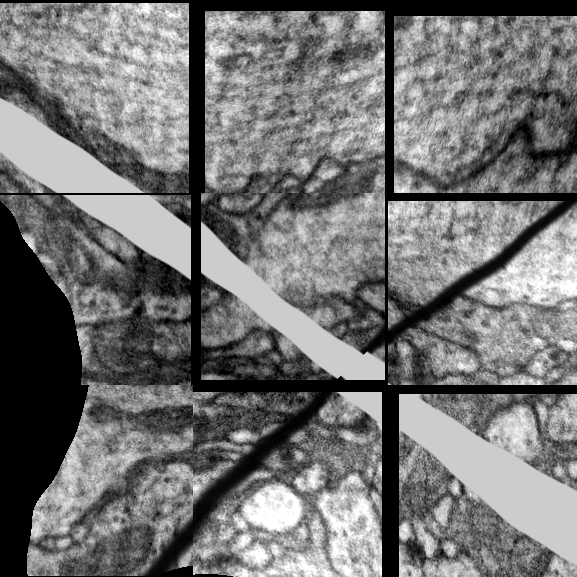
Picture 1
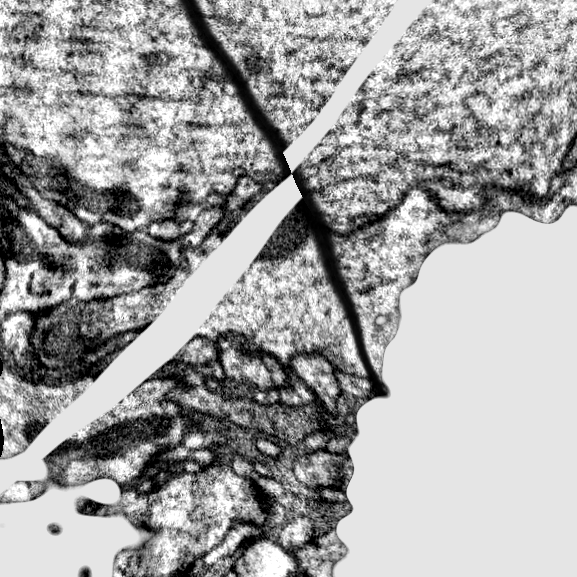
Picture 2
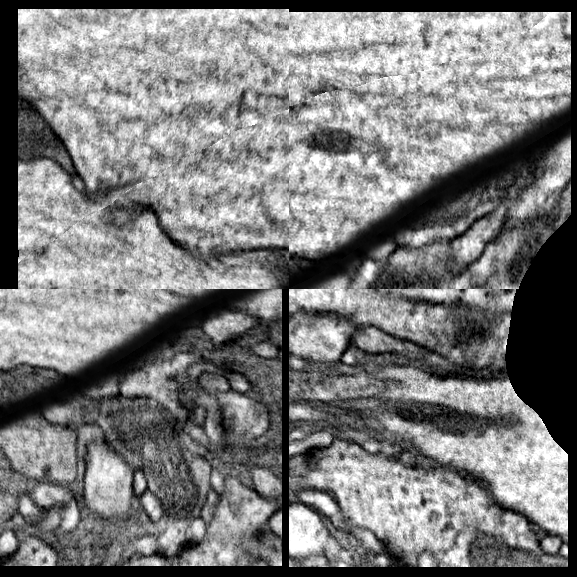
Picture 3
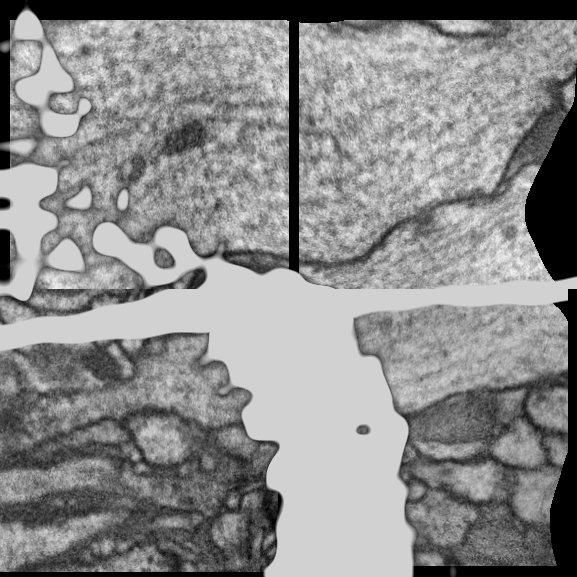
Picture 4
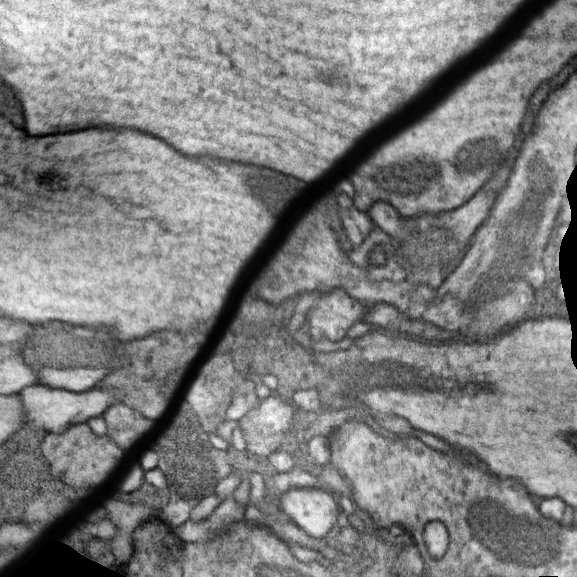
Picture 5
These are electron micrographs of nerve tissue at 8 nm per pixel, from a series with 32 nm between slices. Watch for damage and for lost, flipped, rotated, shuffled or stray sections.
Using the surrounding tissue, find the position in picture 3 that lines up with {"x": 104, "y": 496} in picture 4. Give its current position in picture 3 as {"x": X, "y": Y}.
{"x": 383, "y": 401}

